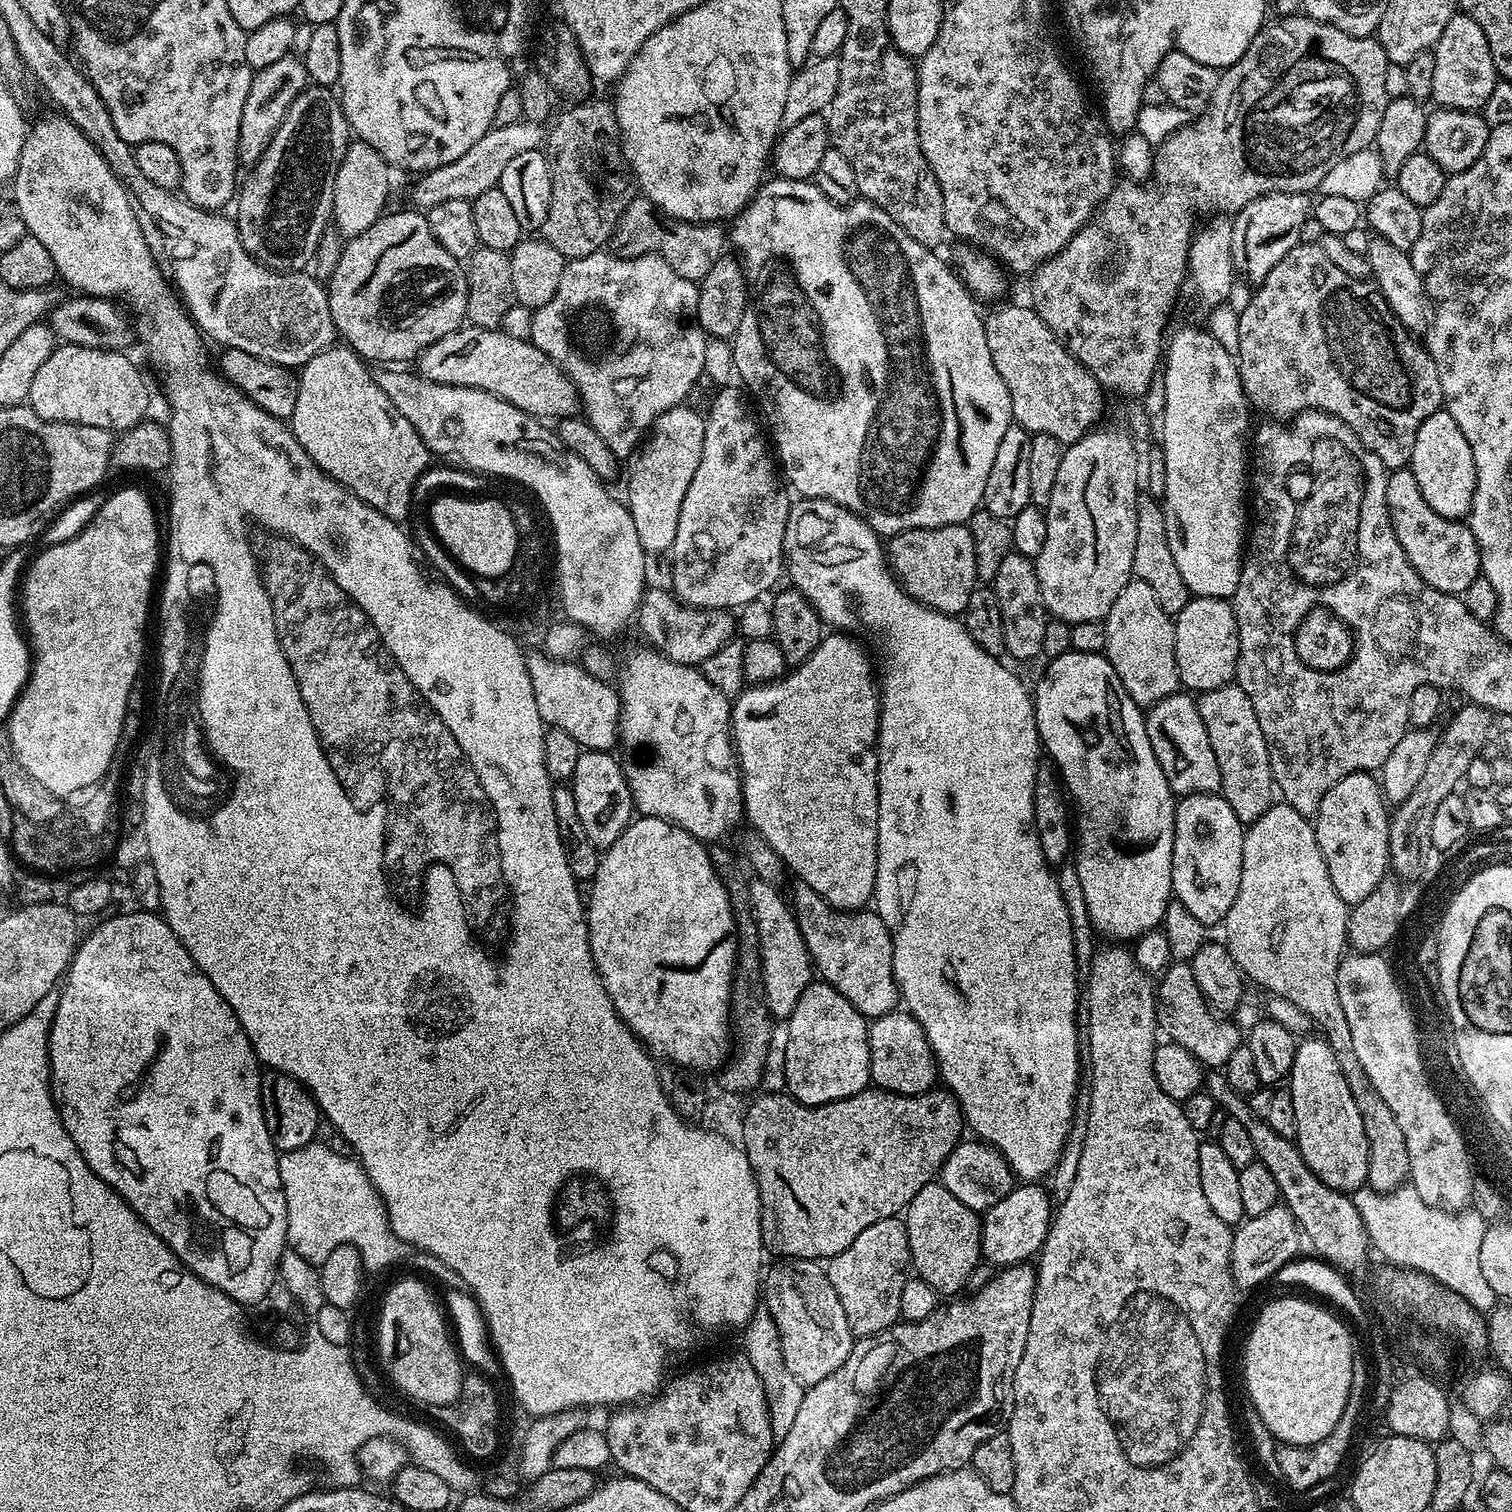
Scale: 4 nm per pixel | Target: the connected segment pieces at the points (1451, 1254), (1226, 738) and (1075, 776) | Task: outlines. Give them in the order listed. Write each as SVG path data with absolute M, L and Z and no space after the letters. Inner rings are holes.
M1365 1186L1351 1193L1351 1198L1366 1226L1371 1247L1375 1251L1377 1248L1388 1259L1389 1265L1397 1268L1412 1268L1415 1272L1426 1274L1431 1280L1437 1280L1443 1288L1449 1288L1454 1294L1470 1302L1470 1306L1474 1306L1482 1314L1487 1314L1497 1307L1498 1297L1485 1281L1485 1276L1481 1271L1481 1261L1478 1259L1486 1227L1486 1221L1479 1211L1455 1212L1436 1208L1433 1204L1425 1202L1418 1194L1418 1190L1411 1186L1401 1186L1389 1193L1375 1192L1372 1188Z
M1235 682L1209 692L1201 692L1195 701L1202 726L1206 726L1206 734L1210 734L1214 758L1218 758L1220 792L1224 800L1230 802L1230 810L1238 814L1240 823L1245 826L1252 824L1262 818L1262 814L1266 814L1266 810L1274 803L1270 754L1262 726L1258 726L1258 714L1254 714L1254 706L1250 698L1246 698L1246 690L1242 690Z
M1069 651L1060 657L1047 661L1048 669L1044 677L1036 684L1036 704L1034 703L1034 719L1040 735L1043 751L1052 755L1051 763L1066 789L1067 795L1076 799L1074 808L1074 860L1076 856L1076 880L1080 883L1080 892L1084 895L1084 908L1092 919L1092 924L1104 936L1113 936L1116 942L1135 942L1152 929L1161 927L1166 906L1172 895L1172 847L1174 846L1174 822L1176 821L1177 801L1166 782L1166 774L1162 774L1162 766L1158 766L1158 758L1154 758L1154 750L1150 746L1150 738L1146 734L1145 713L1141 705L1135 704L1126 694L1126 686L1114 674L1114 666L1110 666L1107 655L1094 652Z

